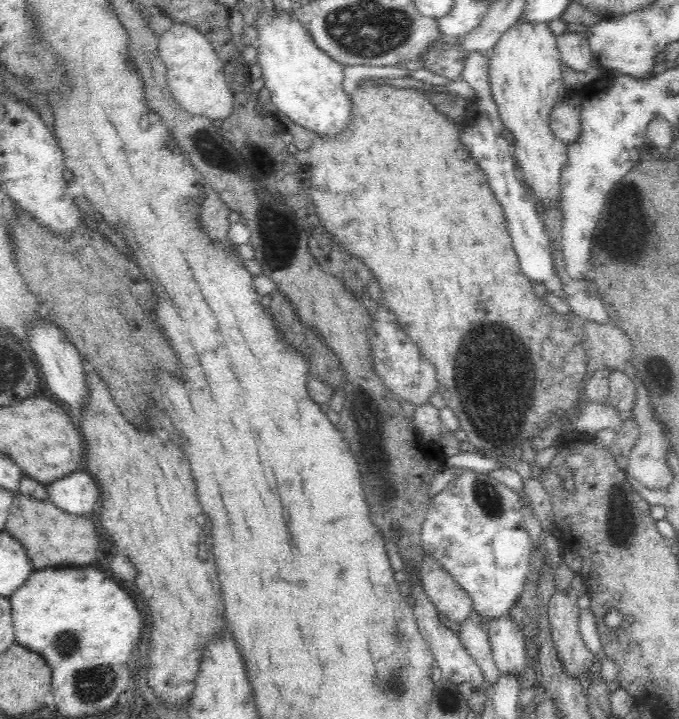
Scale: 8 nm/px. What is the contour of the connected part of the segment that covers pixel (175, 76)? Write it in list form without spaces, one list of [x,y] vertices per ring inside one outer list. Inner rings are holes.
[[[173,22],[169,29],[157,37],[157,49],[167,68],[167,85],[184,111],[197,118],[206,116],[212,120],[223,119],[231,114],[234,98],[224,75],[224,67],[208,37],[198,26]]]

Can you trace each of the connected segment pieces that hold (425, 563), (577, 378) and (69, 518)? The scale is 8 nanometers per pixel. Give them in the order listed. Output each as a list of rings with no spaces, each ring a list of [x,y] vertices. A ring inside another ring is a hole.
[[[423,552],[420,564],[420,577],[429,600],[436,610],[451,622],[462,622],[474,615],[473,601],[448,571],[432,558],[432,554]]]
[[[379,84],[379,85],[360,85],[357,86],[354,91],[349,95],[352,118],[348,122],[348,128],[344,129],[341,133],[334,135],[333,137],[320,137],[316,133],[312,133],[312,144],[306,150],[296,150],[296,158],[300,164],[306,164],[309,167],[310,172],[310,188],[312,188],[312,200],[316,204],[316,212],[318,212],[318,218],[322,220],[322,224],[326,226],[326,231],[332,235],[333,240],[339,244],[340,248],[345,248],[344,251],[350,251],[350,255],[356,255],[356,258],[362,259],[368,270],[372,271],[372,276],[374,276],[381,286],[381,296],[384,297],[384,305],[388,311],[392,312],[393,315],[396,315],[398,323],[405,328],[406,334],[410,334],[410,339],[415,341],[415,344],[418,346],[420,353],[424,356],[425,360],[432,362],[434,367],[436,367],[436,382],[437,382],[437,393],[440,394],[442,399],[445,400],[446,405],[454,411],[456,419],[458,419],[458,433],[462,438],[466,439],[474,451],[479,451],[484,454],[486,457],[491,457],[496,460],[496,454],[510,453],[512,446],[520,444],[520,447],[524,449],[529,449],[528,445],[530,440],[535,436],[539,436],[540,432],[546,428],[546,426],[551,421],[552,417],[556,415],[561,416],[561,414],[568,408],[574,405],[574,402],[579,398],[579,387],[580,381],[584,378],[585,366],[587,364],[585,353],[582,348],[582,336],[584,336],[584,324],[586,324],[584,319],[581,319],[578,315],[572,314],[556,314],[548,304],[545,304],[540,297],[538,297],[531,287],[531,280],[521,271],[518,262],[518,255],[513,247],[512,239],[510,238],[509,232],[507,231],[507,226],[505,225],[505,216],[503,213],[503,208],[496,201],[490,185],[488,185],[488,179],[484,174],[484,170],[480,168],[480,165],[474,161],[472,153],[462,144],[461,141],[461,128],[460,125],[451,121],[446,115],[436,111],[436,107],[430,103],[430,99],[426,97],[426,93],[422,90],[419,90],[414,87],[409,88],[396,88],[394,86]]]
[[[18,494],[10,507],[5,529],[22,543],[34,571],[46,567],[92,564],[96,560],[98,534],[92,520],[84,516],[61,511],[49,498],[40,500]]]

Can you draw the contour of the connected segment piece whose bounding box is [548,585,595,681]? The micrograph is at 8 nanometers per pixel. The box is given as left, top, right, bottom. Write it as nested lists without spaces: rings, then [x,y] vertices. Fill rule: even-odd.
[[[570,586],[567,592],[555,591],[548,607],[548,620],[552,631],[552,643],[564,671],[570,677],[585,681],[594,661],[592,651],[586,647],[579,631],[580,607],[577,601],[584,590]]]

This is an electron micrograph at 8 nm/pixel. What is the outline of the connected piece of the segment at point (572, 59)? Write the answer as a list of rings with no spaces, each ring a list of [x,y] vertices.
[[[565,31],[557,36],[557,45],[562,64],[573,71],[584,72],[597,65],[585,34]]]

